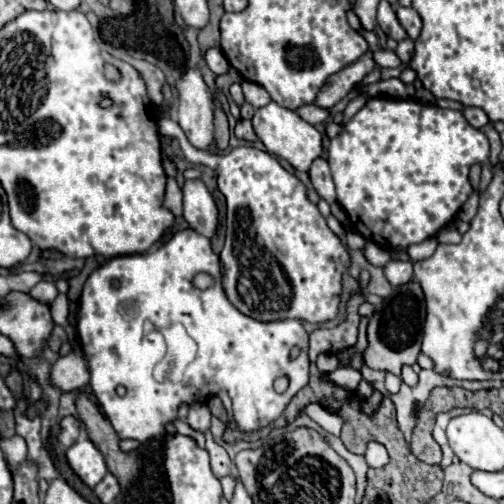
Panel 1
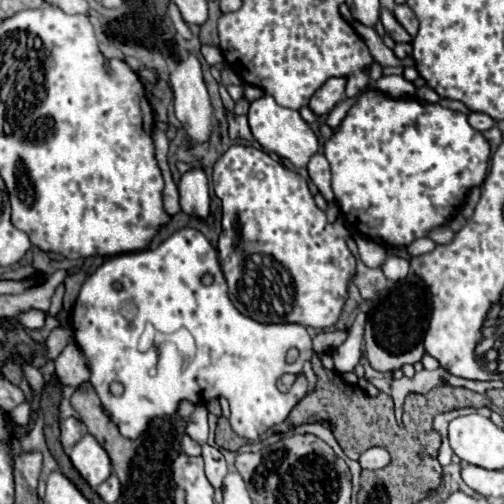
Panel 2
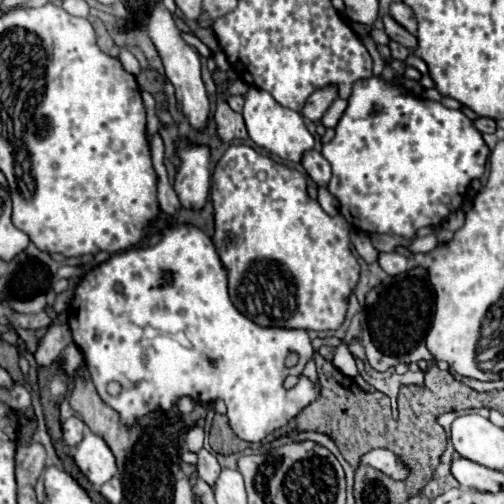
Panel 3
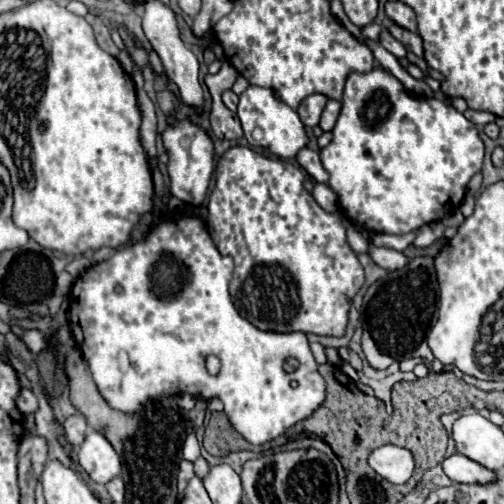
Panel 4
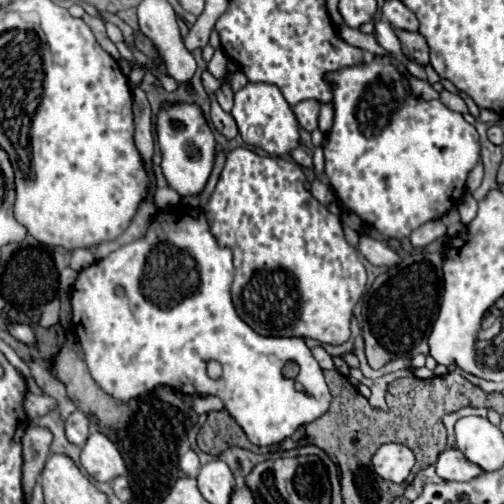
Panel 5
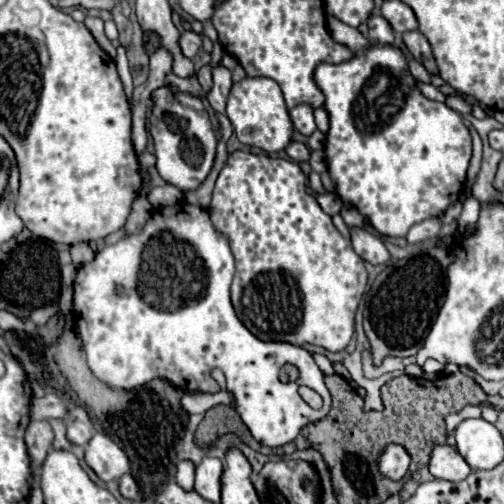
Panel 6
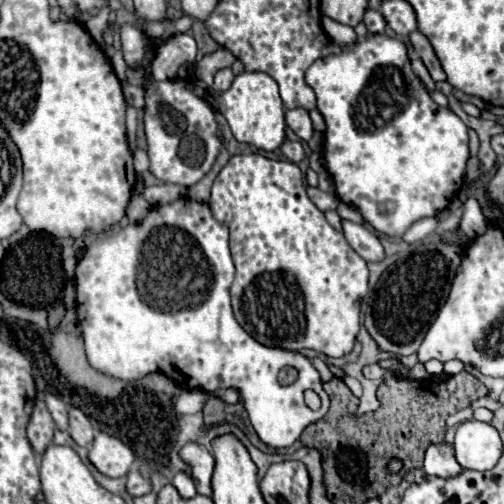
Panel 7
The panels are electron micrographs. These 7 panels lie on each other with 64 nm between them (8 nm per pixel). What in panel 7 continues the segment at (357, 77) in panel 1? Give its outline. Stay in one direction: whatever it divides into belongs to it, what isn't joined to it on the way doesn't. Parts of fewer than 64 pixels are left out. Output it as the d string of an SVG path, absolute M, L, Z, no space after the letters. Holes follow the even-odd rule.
M294 108L294 110L286 110L286 126L304 142L310 140L312 136L312 122L306 110L302 108Z

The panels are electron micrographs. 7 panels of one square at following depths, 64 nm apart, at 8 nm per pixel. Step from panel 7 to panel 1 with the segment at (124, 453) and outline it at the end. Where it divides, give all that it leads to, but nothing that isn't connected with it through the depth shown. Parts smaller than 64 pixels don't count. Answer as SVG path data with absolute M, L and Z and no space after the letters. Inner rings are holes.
M82 438L76 444L70 446L70 450L66 452L66 458L72 466L72 470L82 478L84 484L88 484L90 488L94 488L106 474L106 462L104 456L100 454L100 450L92 444L90 438Z

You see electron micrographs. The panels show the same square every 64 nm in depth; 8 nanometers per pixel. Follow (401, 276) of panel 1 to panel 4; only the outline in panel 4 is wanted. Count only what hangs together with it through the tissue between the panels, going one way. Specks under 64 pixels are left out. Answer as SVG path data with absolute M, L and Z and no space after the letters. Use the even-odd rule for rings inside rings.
M370 242L368 246L368 256L382 268L386 270L398 270L406 264L406 256L402 252L396 252L392 248L384 248L384 246L374 246Z

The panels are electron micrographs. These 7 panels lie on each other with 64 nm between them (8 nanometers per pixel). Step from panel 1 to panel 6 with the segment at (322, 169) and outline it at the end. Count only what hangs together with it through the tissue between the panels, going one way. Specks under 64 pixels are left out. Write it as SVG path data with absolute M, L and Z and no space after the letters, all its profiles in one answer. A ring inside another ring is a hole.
M290 142L286 146L286 154L294 160L294 162L306 162L310 158L310 150L302 144L302 142Z

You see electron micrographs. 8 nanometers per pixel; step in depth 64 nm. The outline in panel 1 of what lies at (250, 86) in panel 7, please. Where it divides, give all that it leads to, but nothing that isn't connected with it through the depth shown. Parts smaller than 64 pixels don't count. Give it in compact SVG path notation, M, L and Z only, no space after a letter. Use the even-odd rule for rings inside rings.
M276 102L256 108L254 116L252 116L252 126L254 126L256 136L266 146L266 150L270 154L276 154L276 156L288 160L296 170L306 172L310 168L310 164L322 154L322 134L312 124L304 122L294 110L282 108Z

